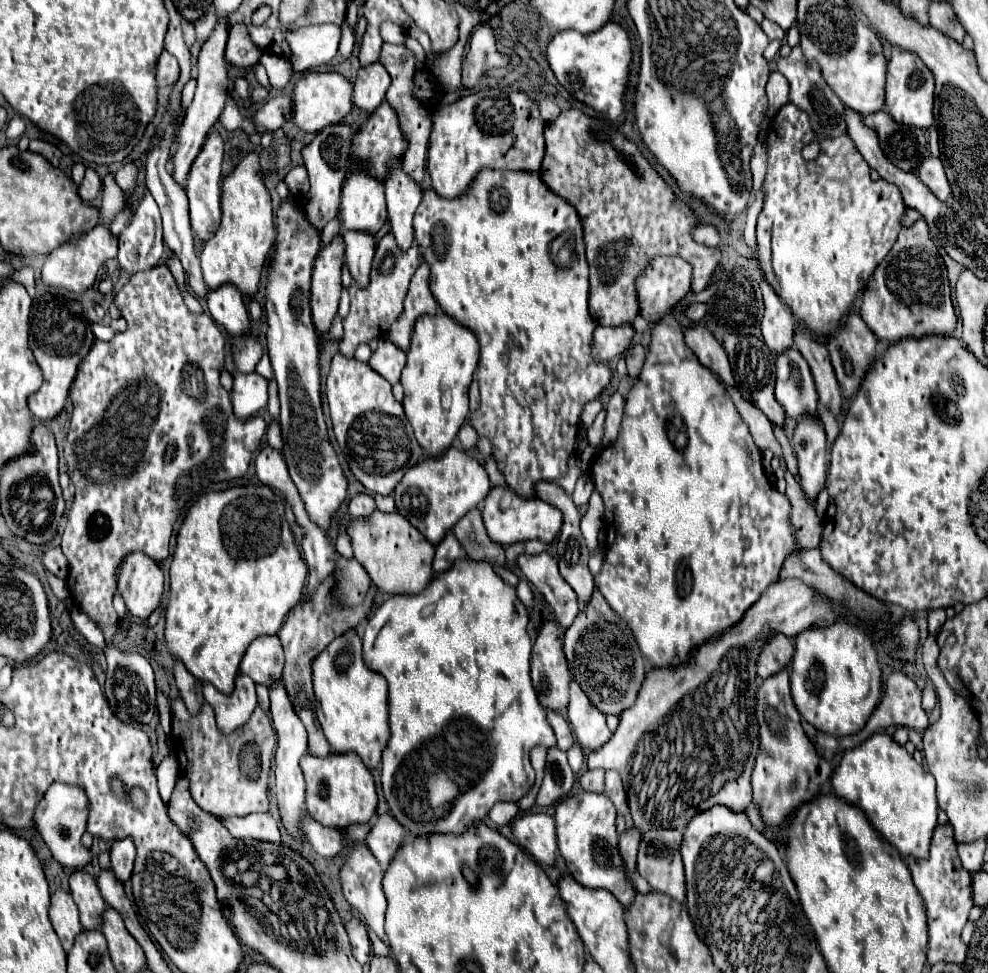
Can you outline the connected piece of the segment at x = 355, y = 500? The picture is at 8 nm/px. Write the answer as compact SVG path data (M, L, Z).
M363 492L355 494L351 498L351 502L349 502L349 514L351 514L351 518L365 518L373 510L375 510L375 500L369 494L363 494Z

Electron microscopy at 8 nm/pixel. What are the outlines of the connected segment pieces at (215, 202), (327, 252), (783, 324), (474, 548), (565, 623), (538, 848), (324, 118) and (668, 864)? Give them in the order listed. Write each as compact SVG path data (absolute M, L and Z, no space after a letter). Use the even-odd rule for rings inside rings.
M211 130L205 138L195 162L191 164L189 180L187 180L187 198L189 198L189 214L191 214L191 228L197 238L207 242L213 232L217 230L217 224L221 220L221 208L219 208L219 184L221 184L221 162L225 156L225 140L217 130Z
M337 238L331 246L323 248L317 264L313 268L313 288L311 288L311 310L313 324L319 340L329 332L333 318L339 310L341 298L341 264L343 264L343 240Z
M765 278L761 280L761 294L765 304L765 314L761 320L763 342L769 346L771 352L783 352L785 348L793 346L797 318L791 308L773 292L771 284Z
M469 510L453 528L461 548L467 554L467 560L475 562L491 562L491 564L505 564L505 548L493 542L485 530L481 510Z
M547 552L543 554L521 554L517 558L519 572L535 586L537 592L541 592L547 600L547 604L553 610L555 622L567 630L579 612L577 596L571 592L569 584L561 580L557 560L551 558Z
M525 814L521 818L515 818L511 830L517 842L525 846L537 860L545 864L555 862L555 820L549 814Z
M305 72L293 88L293 124L303 132L321 132L321 128L341 122L353 106L353 88L347 78L337 72Z
M653 830L641 838L639 854L637 854L637 870L649 882L651 890L671 896L677 902L685 902L685 876L681 868L679 844L681 844L681 830Z

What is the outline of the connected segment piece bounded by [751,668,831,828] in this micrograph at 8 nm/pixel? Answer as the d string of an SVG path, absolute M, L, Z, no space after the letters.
M783 668L777 674L763 680L757 688L757 724L759 724L759 754L753 770L753 802L761 806L765 824L781 828L795 808L819 794L821 786L831 776L831 764L817 756L811 740L801 728L801 716L793 704L789 690L789 670Z

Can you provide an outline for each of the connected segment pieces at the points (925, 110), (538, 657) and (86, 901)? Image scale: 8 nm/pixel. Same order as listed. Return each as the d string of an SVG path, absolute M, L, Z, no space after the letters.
M893 48L889 58L887 86L885 86L885 110L905 126L929 128L933 124L933 98L935 98L935 76L921 64L921 58L909 50Z
M553 620L545 622L543 628L539 630L539 636L533 644L533 652L531 652L531 680L535 686L535 694L539 698L539 702L549 708L549 710L563 710L569 704L569 668L567 668L567 660L563 654L563 642L559 636L559 628Z
M75 870L69 876L69 888L79 908L79 918L85 930L97 930L101 924L101 912L107 906L99 894L95 878L83 870Z

